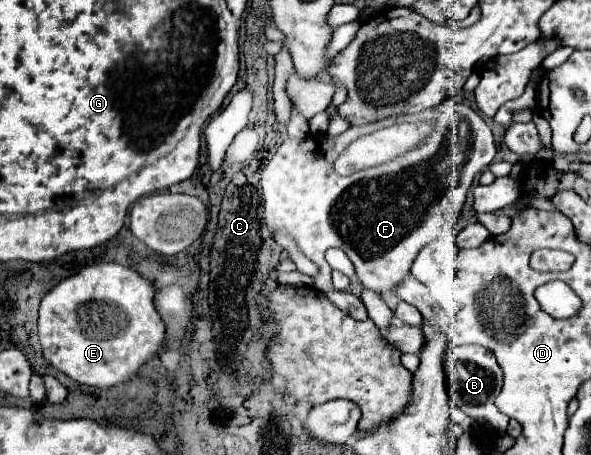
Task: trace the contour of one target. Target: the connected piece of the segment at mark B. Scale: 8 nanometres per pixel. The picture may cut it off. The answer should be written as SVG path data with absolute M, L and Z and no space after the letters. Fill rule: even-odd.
M455 346L449 352L447 384L449 384L451 402L459 410L463 410L467 416L493 424L497 428L497 432L505 432L507 422L509 422L509 418L495 408L495 398L503 384L501 378L503 378L503 374L499 370L499 364L495 362L495 356L487 348L483 348L483 346Z

